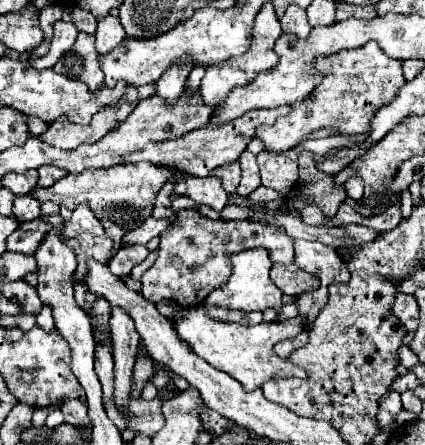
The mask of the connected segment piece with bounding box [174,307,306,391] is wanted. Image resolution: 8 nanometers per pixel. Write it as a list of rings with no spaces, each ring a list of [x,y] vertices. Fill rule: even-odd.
[[[184,307],[182,317],[174,321],[174,327],[176,327],[178,337],[182,341],[186,341],[194,349],[196,355],[206,359],[212,367],[218,367],[220,371],[224,371],[230,377],[234,377],[236,381],[240,381],[246,391],[254,391],[256,387],[262,387],[266,381],[270,381],[276,375],[306,377],[306,373],[302,369],[286,363],[284,359],[280,359],[272,353],[272,347],[278,341],[290,339],[302,331],[300,317],[286,319],[286,323],[274,321],[274,323],[260,323],[254,327],[244,327],[238,323],[214,319],[212,315],[206,313],[204,307]]]

